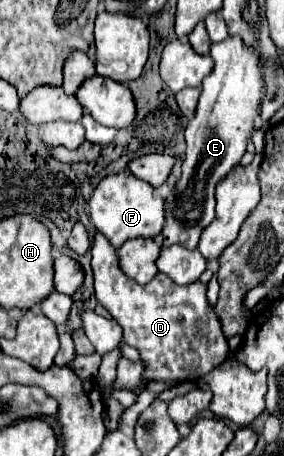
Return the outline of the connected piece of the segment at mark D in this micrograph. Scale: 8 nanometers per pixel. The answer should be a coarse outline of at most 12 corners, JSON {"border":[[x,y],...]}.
{"border":[[95,232],[97,300],[145,380],[197,380],[229,346],[205,284],[139,286]]}

